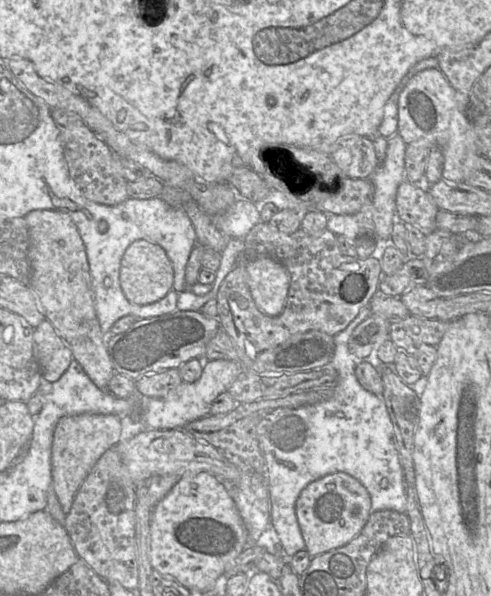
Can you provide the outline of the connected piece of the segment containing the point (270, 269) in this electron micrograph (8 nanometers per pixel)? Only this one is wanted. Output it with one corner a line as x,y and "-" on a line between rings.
261,257
249,263
246,271
256,306
271,317
281,314
290,286
287,269
272,257

